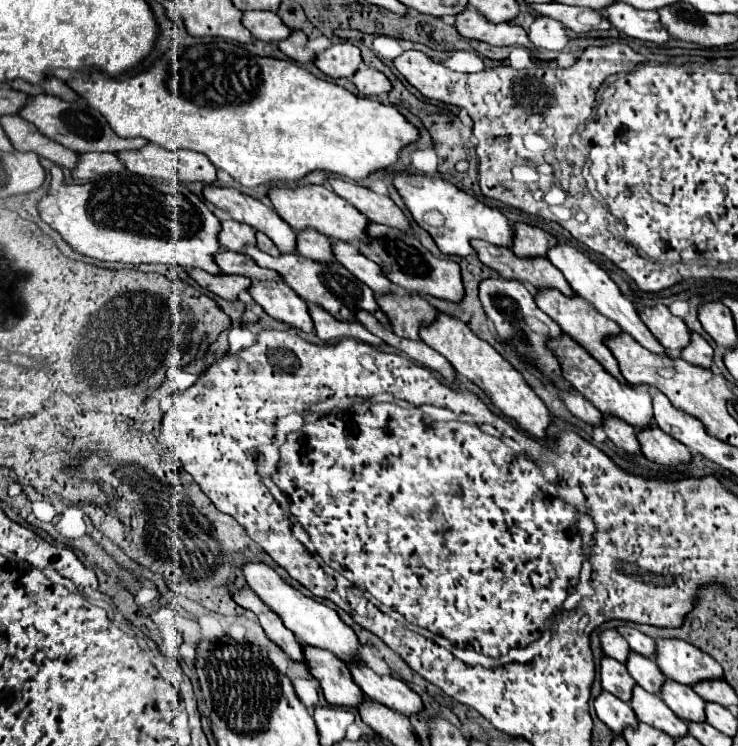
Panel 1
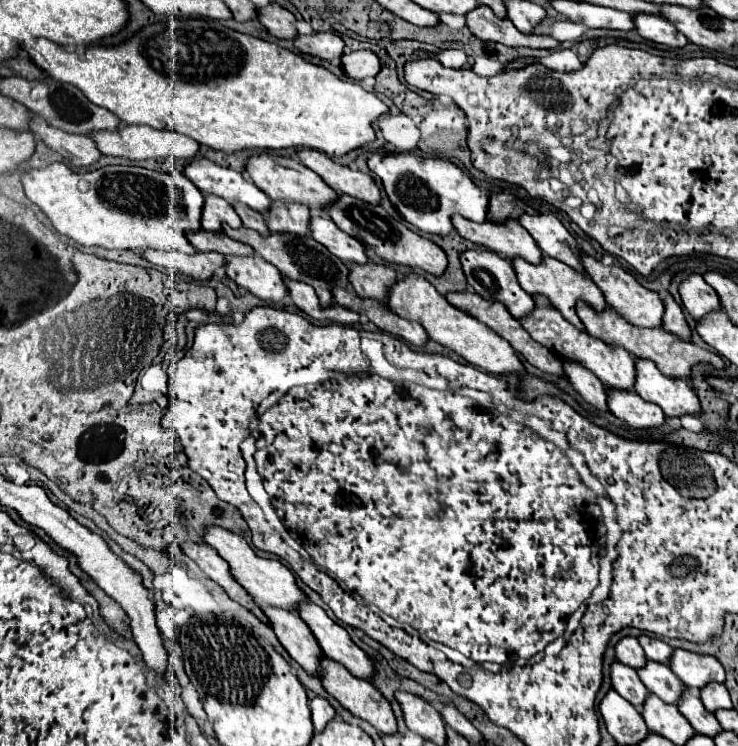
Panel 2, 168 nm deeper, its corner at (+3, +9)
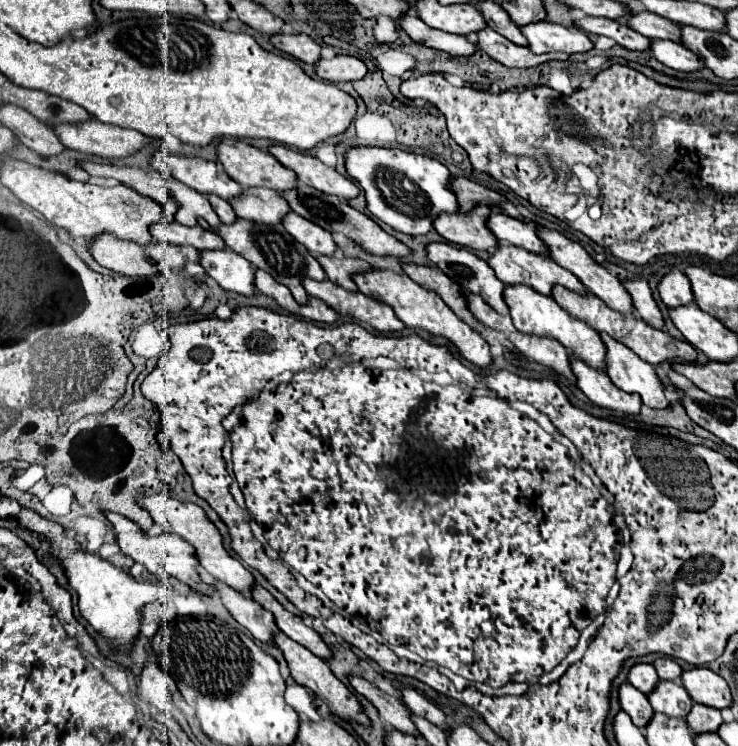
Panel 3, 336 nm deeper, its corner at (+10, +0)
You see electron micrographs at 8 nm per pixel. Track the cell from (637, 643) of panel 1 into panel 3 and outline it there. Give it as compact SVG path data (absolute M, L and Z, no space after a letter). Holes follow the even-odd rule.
M666 656L664 658L656 658L652 662L652 666L656 668L656 672L658 672L658 676L662 680L678 680L680 674L682 674L682 668L672 658L666 658Z

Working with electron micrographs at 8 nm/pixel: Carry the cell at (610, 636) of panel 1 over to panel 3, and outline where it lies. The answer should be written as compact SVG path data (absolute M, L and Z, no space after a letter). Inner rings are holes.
M640 662L640 664L634 664L634 666L630 668L630 672L628 672L628 682L630 682L632 686L636 686L640 692L648 694L648 692L652 690L654 682L658 682L658 674L656 674L656 670L654 670L652 664Z

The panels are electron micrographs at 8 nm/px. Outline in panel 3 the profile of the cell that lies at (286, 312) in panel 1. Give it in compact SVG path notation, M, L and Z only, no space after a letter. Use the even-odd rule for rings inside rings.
M230 248L202 252L200 266L204 266L208 276L212 276L224 290L244 294L244 296L256 294L254 266L250 266L246 258L234 254Z

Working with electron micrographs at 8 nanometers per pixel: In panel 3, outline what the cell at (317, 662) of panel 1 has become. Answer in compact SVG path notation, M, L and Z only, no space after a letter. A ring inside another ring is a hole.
M216 582L216 590L222 598L222 604L228 608L228 612L252 632L252 636L264 644L274 644L274 636L280 632L278 624L274 622L274 616L258 606L252 598L242 596L240 592L228 588L226 584Z

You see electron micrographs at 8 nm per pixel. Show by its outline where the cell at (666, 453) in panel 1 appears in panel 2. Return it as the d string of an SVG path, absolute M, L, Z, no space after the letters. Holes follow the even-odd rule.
M613 389L607 391L607 401L609 401L609 411L629 423L635 429L647 429L647 427L657 427L665 421L665 413L661 411L659 405L645 403L633 389L629 393L613 393Z

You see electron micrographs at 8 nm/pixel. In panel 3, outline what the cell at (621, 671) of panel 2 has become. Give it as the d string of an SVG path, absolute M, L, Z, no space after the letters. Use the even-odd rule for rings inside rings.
M624 682L618 688L618 702L622 706L622 710L632 718L632 722L638 728L644 728L648 724L648 718L654 714L646 694L642 694L640 690L636 690L634 686L630 686L628 682Z

